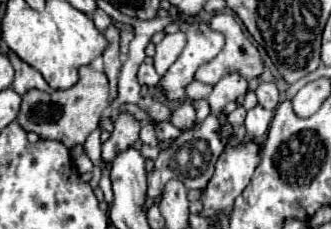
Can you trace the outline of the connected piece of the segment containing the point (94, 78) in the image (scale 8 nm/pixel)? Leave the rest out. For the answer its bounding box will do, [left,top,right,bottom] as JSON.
[17,65,109,149]

